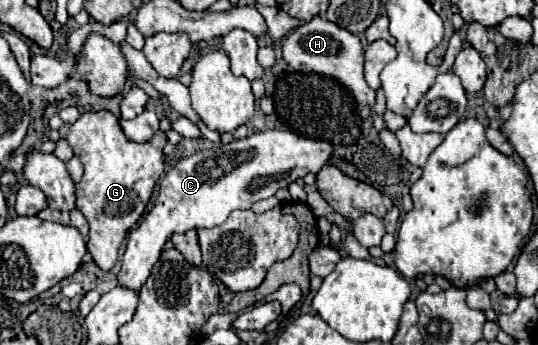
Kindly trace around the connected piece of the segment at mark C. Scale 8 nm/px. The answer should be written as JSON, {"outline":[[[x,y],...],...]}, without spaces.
{"outline":[[[263,130],[243,140],[221,144],[215,150],[199,150],[181,158],[161,180],[157,202],[145,216],[145,222],[129,232],[119,284],[139,290],[173,232],[215,228],[233,210],[251,210],[255,202],[275,196],[277,190],[289,188],[291,182],[305,178],[309,172],[317,174],[329,156],[329,142],[309,140],[289,130]]]}

